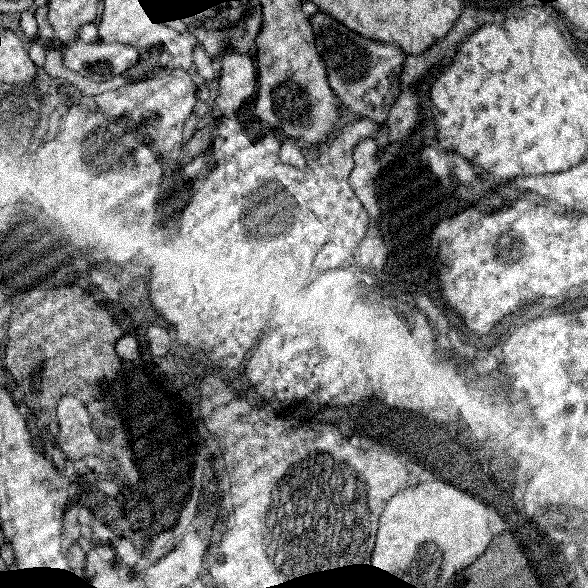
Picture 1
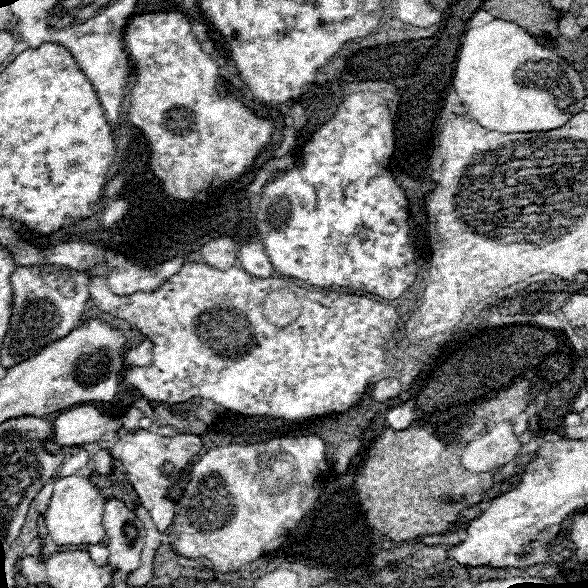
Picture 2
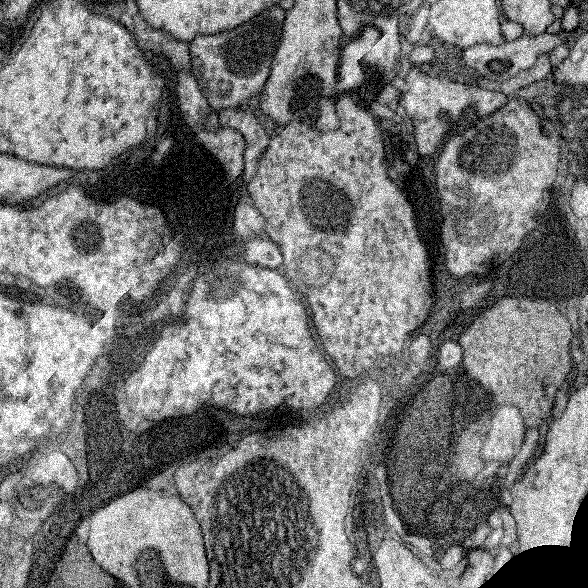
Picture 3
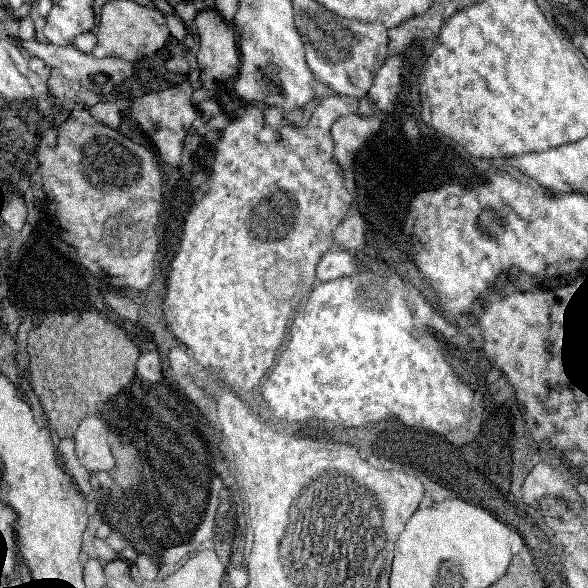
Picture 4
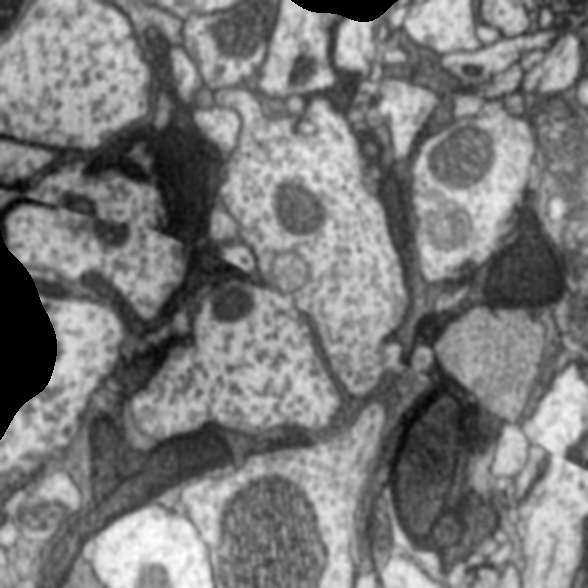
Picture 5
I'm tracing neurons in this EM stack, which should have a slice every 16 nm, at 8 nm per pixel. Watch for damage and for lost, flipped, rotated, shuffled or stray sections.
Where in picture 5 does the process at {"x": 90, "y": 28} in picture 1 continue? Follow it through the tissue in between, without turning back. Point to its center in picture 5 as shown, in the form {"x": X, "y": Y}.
{"x": 484, "y": 33}

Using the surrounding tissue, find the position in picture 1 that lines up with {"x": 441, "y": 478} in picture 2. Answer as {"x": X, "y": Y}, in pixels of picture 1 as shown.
{"x": 59, "y": 372}

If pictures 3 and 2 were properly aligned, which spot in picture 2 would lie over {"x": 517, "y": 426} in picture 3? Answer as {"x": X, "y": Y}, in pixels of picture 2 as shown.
{"x": 484, "y": 465}

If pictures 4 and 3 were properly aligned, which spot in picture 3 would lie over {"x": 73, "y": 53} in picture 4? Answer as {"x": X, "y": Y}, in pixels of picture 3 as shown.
{"x": 525, "y": 41}

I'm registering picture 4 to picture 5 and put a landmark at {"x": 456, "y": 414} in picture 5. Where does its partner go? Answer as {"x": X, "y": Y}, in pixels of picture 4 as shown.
{"x": 147, "y": 407}

